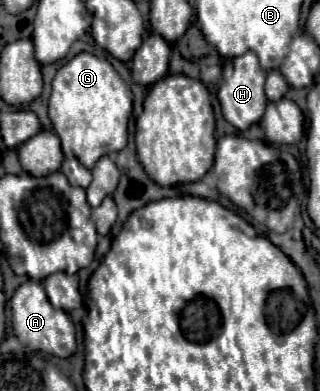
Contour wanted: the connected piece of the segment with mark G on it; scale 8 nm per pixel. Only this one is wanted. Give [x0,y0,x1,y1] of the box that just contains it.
[48,52,132,168]

